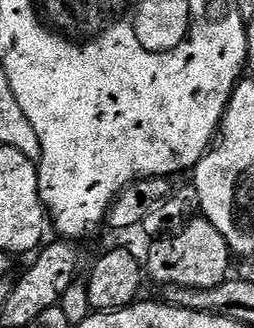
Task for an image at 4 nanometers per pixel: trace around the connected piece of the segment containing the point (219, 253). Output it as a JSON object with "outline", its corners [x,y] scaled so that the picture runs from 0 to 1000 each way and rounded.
{"outline":[[[780,655],[760,668],[736,671],[717,695],[673,707],[642,735],[622,735],[591,762],[567,771],[567,820],[622,875],[689,869],[728,881],[831,881],[850,875],[870,857],[894,854],[906,820],[906,784],[913,762],[835,692],[835,680],[807,662]]]}

